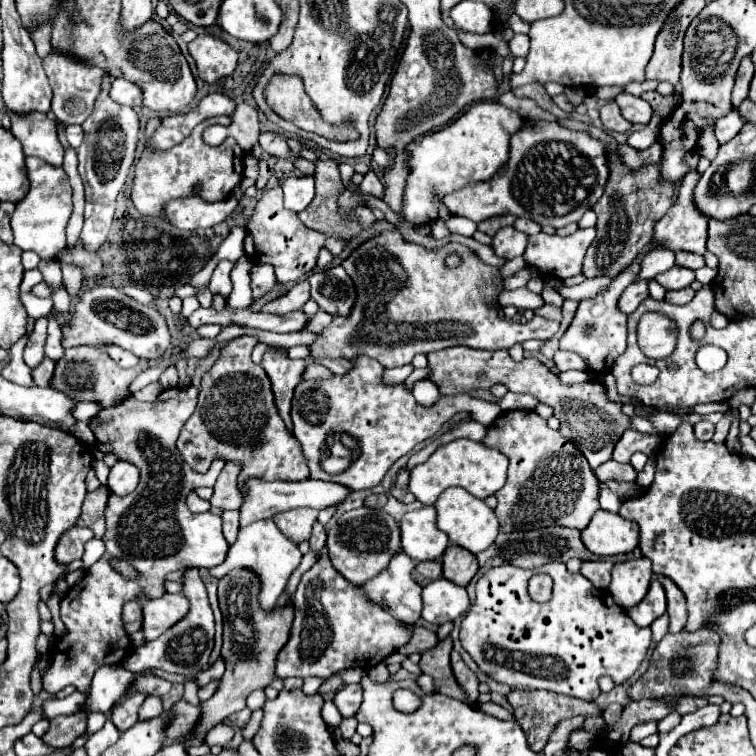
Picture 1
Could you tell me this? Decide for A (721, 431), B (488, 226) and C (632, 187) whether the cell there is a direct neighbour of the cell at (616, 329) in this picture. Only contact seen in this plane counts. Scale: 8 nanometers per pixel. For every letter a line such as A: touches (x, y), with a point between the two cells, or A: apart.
A: apart
B: apart
C: touches (625, 268)

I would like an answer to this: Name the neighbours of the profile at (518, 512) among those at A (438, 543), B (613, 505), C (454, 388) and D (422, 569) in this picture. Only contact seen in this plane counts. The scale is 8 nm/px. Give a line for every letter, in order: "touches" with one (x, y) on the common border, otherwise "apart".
A: apart
B: touches (598, 496)
C: touches (578, 447)
D: apart

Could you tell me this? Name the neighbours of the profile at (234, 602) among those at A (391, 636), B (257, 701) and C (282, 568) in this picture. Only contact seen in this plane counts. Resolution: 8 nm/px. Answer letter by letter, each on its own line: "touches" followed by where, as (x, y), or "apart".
A: touches (287, 639)
B: touches (250, 693)
C: touches (259, 585)

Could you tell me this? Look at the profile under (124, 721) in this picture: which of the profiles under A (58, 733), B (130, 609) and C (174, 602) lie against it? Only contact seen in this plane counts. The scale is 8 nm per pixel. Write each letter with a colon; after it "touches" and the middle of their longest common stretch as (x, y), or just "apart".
A: apart
B: apart
C: apart

